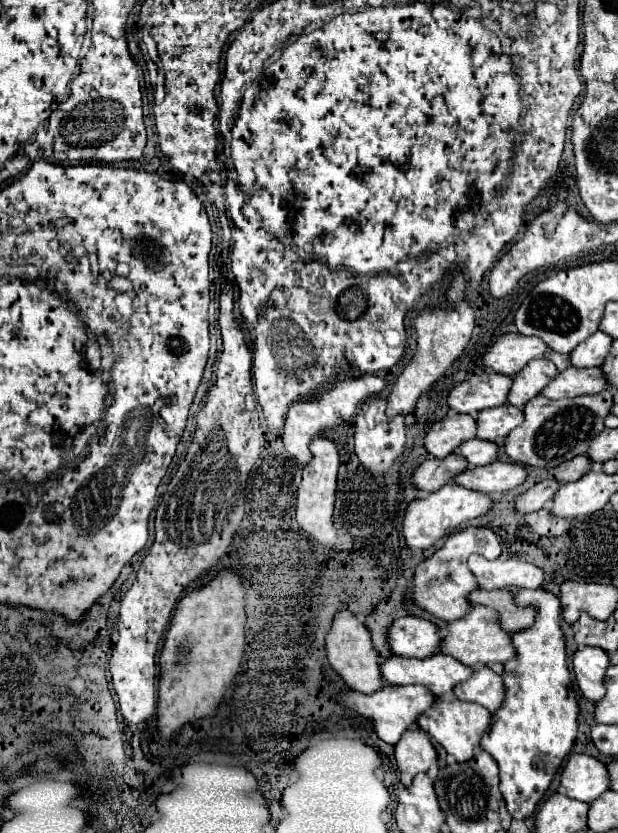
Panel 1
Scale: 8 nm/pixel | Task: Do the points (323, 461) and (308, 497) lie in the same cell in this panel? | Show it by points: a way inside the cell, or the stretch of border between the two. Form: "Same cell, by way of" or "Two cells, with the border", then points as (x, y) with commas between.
Same cell, by way of (321, 483)

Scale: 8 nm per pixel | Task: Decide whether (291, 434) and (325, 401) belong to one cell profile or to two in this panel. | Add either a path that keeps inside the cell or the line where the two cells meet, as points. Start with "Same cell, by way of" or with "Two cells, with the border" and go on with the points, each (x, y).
Same cell, by way of (321, 419)

